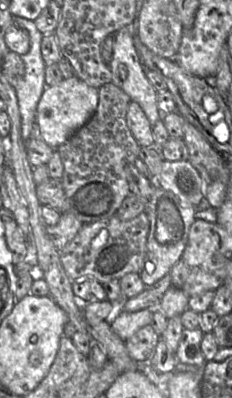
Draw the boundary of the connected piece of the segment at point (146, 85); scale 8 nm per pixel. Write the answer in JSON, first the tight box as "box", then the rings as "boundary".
{"box":[109,25,163,127],"boundary":[[[132,25],[125,26],[114,34],[113,57],[109,68],[112,83],[121,88],[131,101],[141,106],[153,127],[163,115],[158,109],[158,92],[149,82],[135,49]]]}

